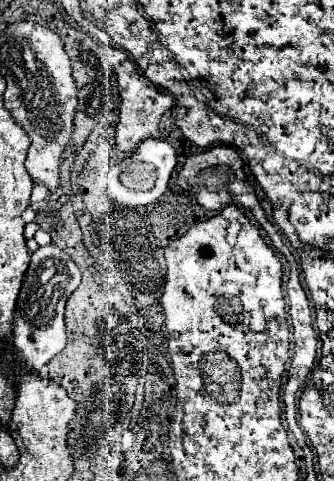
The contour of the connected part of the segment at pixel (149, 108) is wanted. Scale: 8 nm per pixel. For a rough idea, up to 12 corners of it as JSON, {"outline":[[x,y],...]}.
{"outline":[[107,55],[117,75],[117,147],[151,137],[174,99],[127,55]]}

